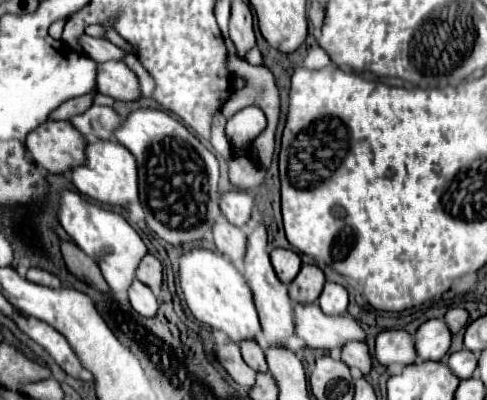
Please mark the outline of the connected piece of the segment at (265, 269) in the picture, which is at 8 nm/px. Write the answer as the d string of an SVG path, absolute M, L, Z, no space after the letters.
M254 213L254 231L248 237L248 251L246 251L246 259L244 259L244 277L248 279L248 285L254 293L254 301L256 301L256 309L260 315L260 323L262 323L262 335L264 335L264 343L266 345L278 345L278 347L286 347L288 339L294 335L294 307L292 307L292 299L288 297L288 289L284 283L280 283L280 279L276 277L272 265L270 265L270 257L268 257L268 247L266 247L266 229L260 225L260 217L258 213Z

